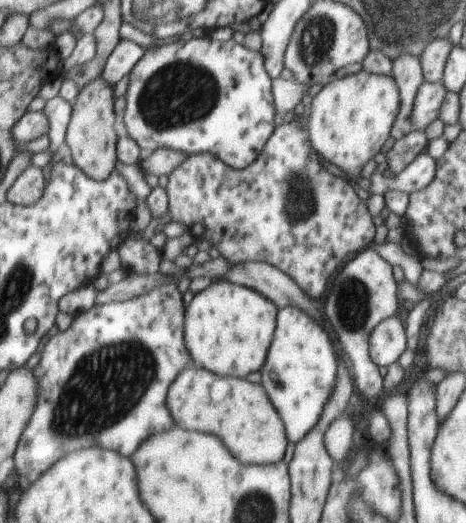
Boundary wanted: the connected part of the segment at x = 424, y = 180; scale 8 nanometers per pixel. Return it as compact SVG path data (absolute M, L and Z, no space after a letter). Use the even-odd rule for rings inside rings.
M424 150L415 156L415 159L409 162L402 172L387 178L387 180L381 180L381 186L377 184L377 188L373 192L381 192L383 195L386 190L394 189L408 196L429 185L434 178L435 168L436 160L428 156Z

